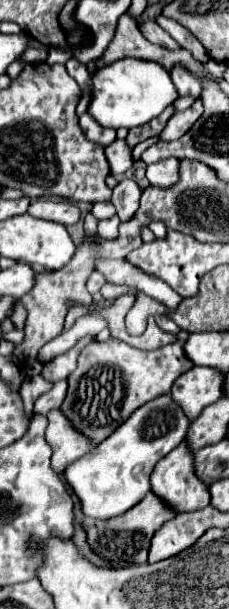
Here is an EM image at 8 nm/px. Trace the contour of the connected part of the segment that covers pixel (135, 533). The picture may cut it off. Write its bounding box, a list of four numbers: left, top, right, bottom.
[83,493,177,565]

